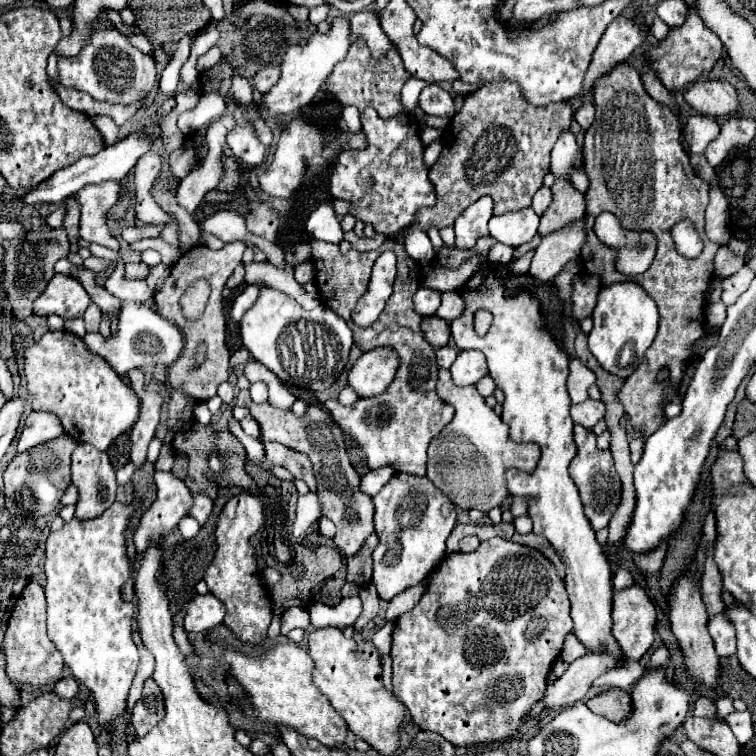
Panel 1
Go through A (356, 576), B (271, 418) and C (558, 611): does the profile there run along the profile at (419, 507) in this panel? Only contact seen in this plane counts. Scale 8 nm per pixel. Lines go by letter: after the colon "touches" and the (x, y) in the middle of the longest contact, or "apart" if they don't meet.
A: touches (371, 556)
B: touches (373, 514)
C: touches (436, 565)

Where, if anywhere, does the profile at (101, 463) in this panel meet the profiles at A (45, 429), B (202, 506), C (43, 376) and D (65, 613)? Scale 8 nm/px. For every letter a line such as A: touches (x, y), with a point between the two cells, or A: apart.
A: apart
B: apart
C: touches (91, 445)
D: touches (94, 517)

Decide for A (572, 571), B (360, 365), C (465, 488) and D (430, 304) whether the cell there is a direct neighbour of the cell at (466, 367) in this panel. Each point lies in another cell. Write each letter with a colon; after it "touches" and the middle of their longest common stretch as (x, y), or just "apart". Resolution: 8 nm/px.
A: touches (483, 355)
B: apart
C: touches (456, 383)
D: apart

